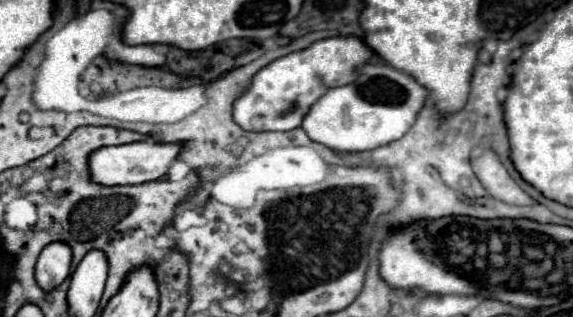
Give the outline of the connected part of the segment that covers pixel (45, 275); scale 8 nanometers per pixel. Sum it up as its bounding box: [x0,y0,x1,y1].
[36,242,72,290]

